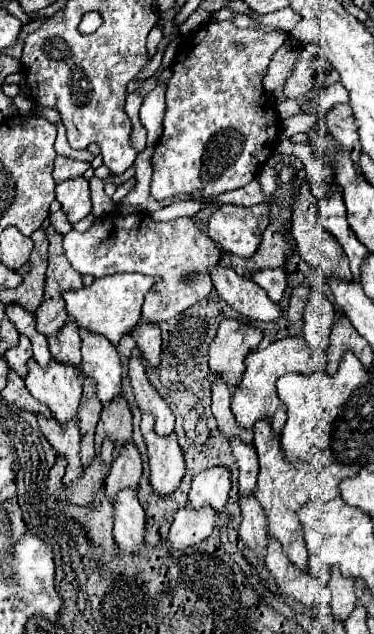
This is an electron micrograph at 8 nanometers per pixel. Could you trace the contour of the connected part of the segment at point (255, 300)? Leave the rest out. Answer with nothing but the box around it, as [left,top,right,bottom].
[212,265,282,321]

